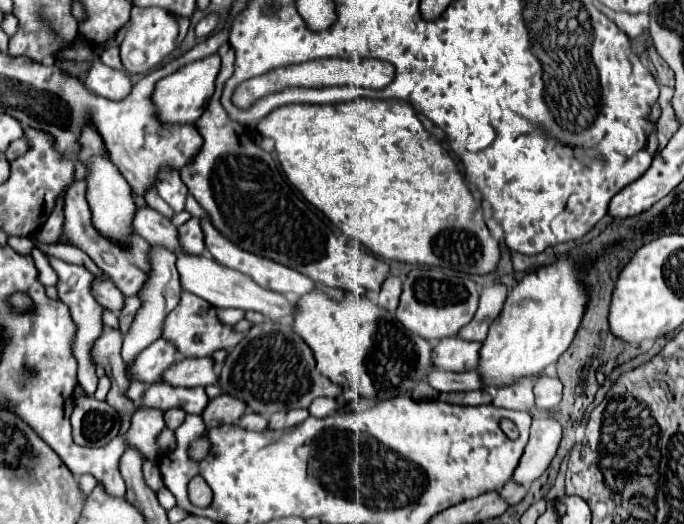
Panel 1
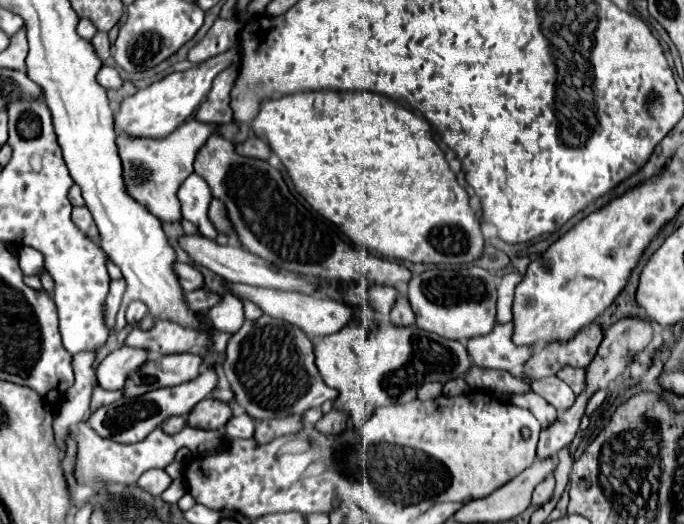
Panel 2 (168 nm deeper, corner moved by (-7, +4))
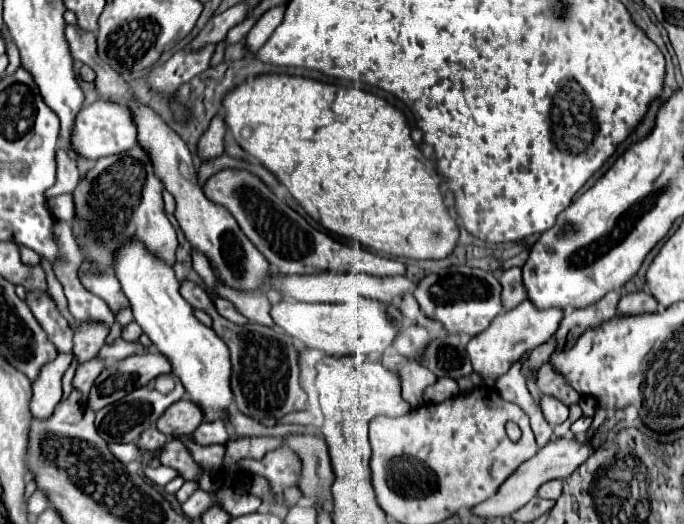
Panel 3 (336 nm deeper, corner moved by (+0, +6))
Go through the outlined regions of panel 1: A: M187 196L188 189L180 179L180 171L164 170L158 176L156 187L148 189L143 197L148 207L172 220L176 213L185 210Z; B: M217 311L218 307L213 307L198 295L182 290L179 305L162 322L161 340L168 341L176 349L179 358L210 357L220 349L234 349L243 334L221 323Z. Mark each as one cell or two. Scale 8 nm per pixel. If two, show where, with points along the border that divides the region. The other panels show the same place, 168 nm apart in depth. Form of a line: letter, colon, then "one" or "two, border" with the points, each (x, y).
A: two, border (156, 187), (156, 192), (175, 213)
B: one

